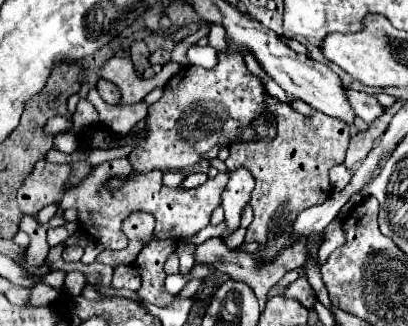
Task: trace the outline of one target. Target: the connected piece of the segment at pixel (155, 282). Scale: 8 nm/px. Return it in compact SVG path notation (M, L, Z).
M153 239L137 257L135 267L139 273L143 273L143 287L139 289L139 295L147 303L155 303L159 307L167 307L175 297L165 293L163 283L165 283L165 271L163 263L165 259L175 251L175 241L171 239Z

